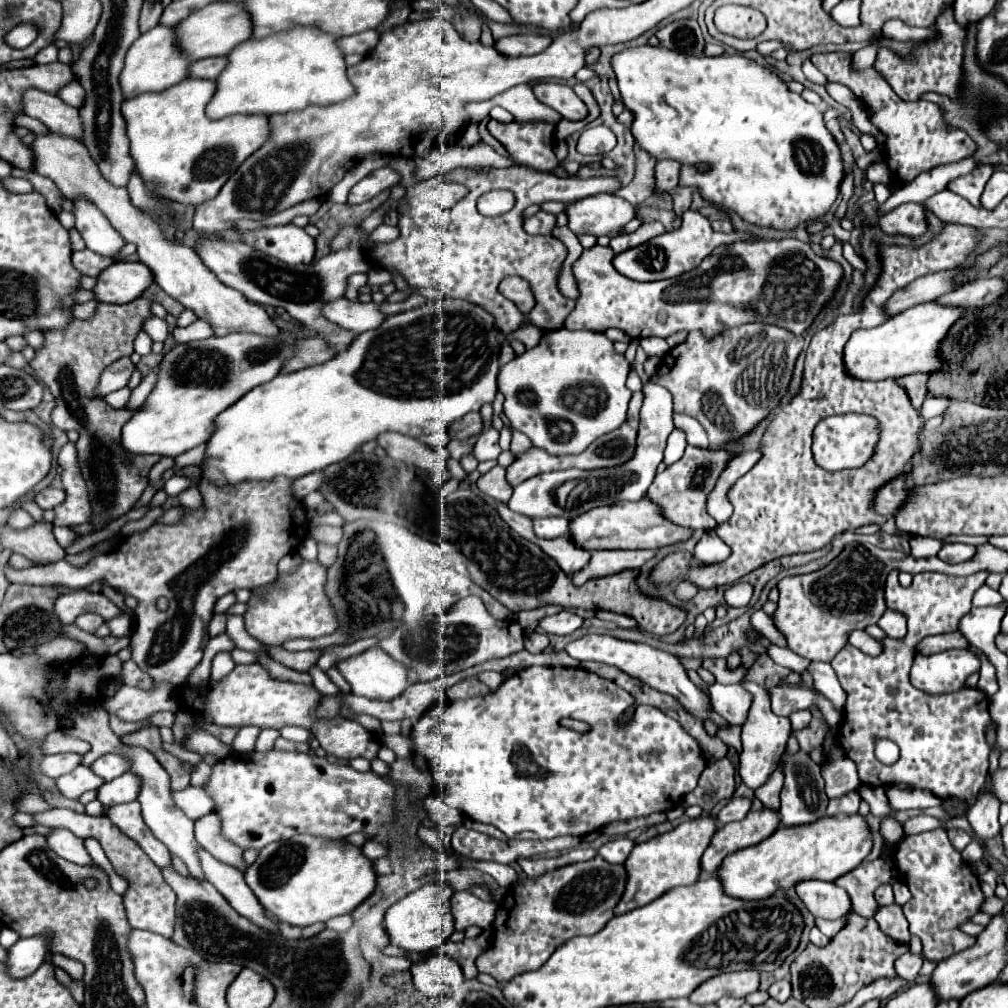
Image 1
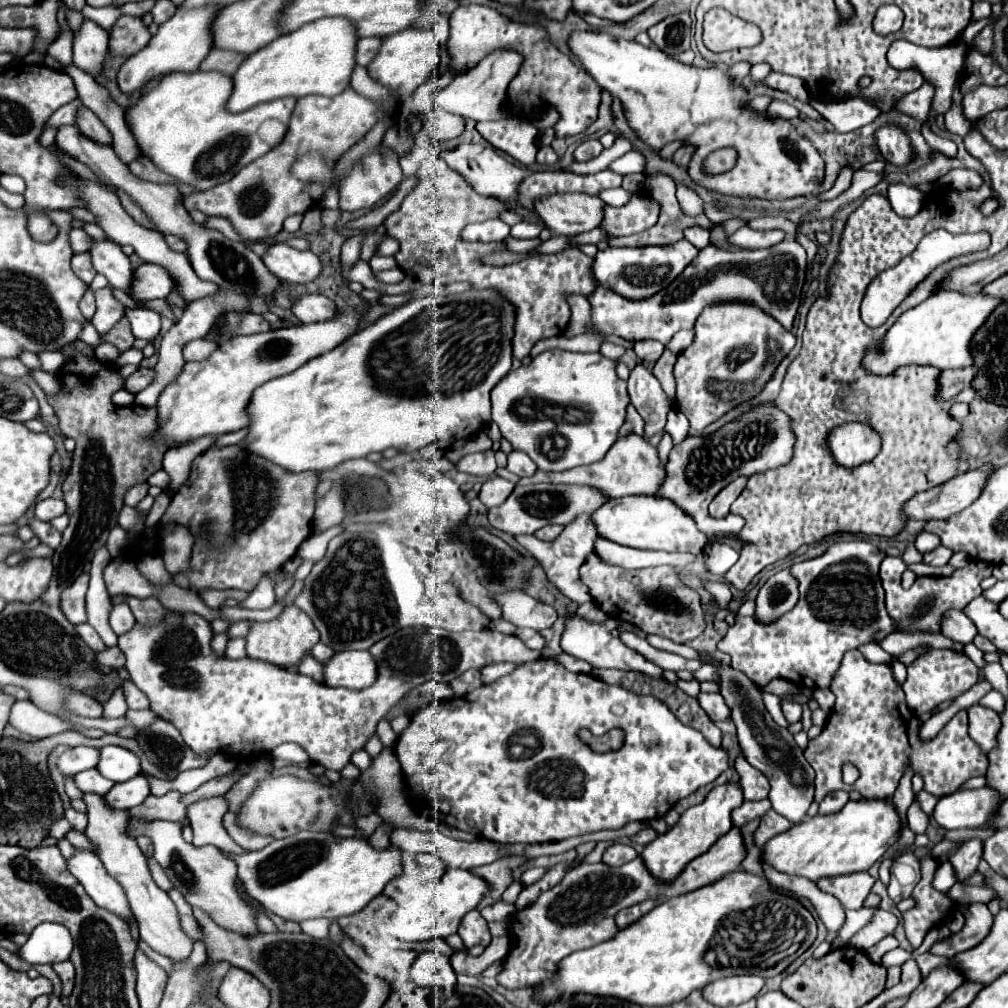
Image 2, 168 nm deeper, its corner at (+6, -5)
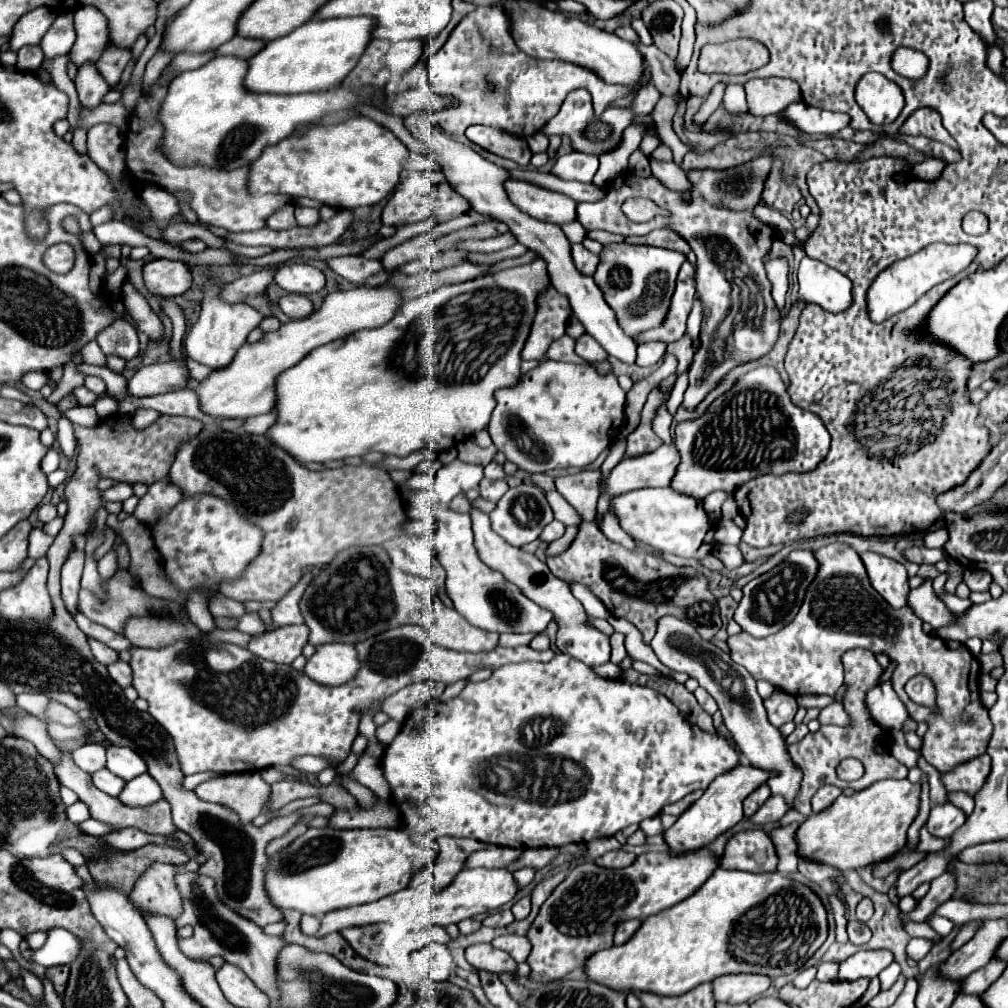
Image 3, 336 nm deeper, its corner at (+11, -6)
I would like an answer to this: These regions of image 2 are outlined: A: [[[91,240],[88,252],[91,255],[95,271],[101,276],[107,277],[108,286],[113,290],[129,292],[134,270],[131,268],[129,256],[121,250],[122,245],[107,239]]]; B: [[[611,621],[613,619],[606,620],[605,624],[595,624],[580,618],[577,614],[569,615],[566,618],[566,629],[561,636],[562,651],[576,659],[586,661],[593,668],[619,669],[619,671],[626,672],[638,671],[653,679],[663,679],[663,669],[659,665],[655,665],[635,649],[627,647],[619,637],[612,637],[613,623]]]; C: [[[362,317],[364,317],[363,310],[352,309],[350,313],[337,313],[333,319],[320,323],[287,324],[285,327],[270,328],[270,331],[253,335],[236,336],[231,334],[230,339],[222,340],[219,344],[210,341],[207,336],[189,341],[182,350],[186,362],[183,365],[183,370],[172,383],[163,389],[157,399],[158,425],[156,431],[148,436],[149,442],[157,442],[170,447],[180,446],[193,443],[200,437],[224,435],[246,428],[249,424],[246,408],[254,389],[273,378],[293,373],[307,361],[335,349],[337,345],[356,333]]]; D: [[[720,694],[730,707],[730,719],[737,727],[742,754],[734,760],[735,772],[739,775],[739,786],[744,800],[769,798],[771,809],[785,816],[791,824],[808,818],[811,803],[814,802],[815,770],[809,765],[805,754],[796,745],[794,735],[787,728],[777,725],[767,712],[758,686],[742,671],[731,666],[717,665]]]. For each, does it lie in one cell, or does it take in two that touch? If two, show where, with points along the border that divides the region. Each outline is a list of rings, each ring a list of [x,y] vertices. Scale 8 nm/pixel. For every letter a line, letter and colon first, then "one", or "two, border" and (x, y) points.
A: one
B: one
C: two, border (218, 344), (208, 357), (201, 360), (188, 360), (186, 362)
D: two, border (743, 754), (744, 758), (755, 766), (768, 781), (768, 797)

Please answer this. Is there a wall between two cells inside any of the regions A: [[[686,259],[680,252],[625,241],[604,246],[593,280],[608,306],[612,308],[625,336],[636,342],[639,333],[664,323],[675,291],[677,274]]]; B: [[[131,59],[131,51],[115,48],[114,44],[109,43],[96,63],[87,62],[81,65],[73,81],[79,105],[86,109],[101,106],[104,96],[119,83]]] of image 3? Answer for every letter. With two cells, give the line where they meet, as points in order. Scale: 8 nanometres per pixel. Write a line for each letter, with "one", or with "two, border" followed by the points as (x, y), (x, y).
A: one
B: two, border (95, 63), (97, 72), (111, 87)

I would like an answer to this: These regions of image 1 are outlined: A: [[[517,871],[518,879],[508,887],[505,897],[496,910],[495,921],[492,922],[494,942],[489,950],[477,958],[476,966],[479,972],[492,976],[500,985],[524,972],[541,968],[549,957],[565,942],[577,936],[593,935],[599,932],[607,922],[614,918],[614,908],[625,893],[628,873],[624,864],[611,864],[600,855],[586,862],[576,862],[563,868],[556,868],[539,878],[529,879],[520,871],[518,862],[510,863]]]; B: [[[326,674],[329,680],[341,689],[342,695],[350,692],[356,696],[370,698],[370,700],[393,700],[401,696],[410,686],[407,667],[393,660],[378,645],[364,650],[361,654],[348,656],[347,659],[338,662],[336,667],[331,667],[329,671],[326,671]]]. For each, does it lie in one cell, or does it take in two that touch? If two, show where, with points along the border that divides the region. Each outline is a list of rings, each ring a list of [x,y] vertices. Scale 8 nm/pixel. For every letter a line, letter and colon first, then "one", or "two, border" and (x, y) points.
A: one
B: two, border (336, 667), (347, 682), (349, 691)

